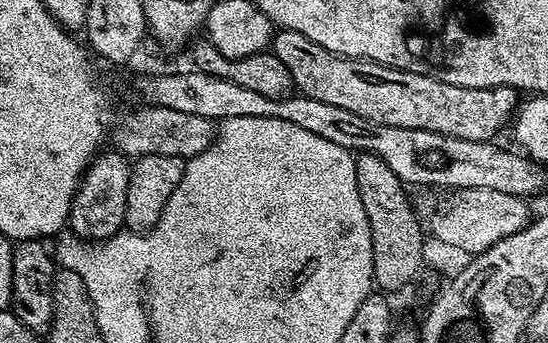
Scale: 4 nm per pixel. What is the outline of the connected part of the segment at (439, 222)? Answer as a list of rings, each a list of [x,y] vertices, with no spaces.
[[[456,189],[443,205],[440,213],[431,217],[429,233],[439,241],[451,245],[452,250],[462,251],[467,255],[483,253],[493,243],[497,243],[521,231],[529,224],[527,217],[528,202],[521,197],[505,195],[505,191],[496,189]]]

